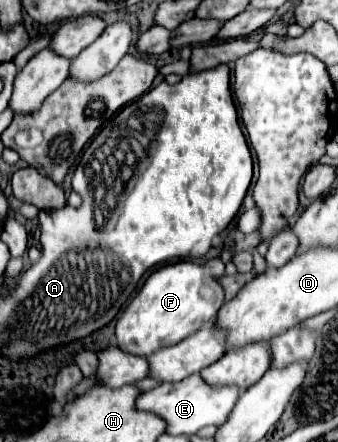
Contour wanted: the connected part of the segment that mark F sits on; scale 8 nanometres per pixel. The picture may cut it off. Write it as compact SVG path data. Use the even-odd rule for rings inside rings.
M211 259L203 265L179 261L153 271L115 325L117 347L129 355L147 357L157 349L179 343L203 325L211 323L223 305L223 287L217 283L221 275L225 275L221 259Z

